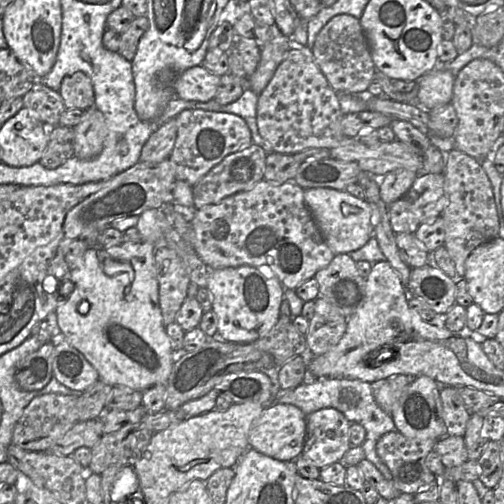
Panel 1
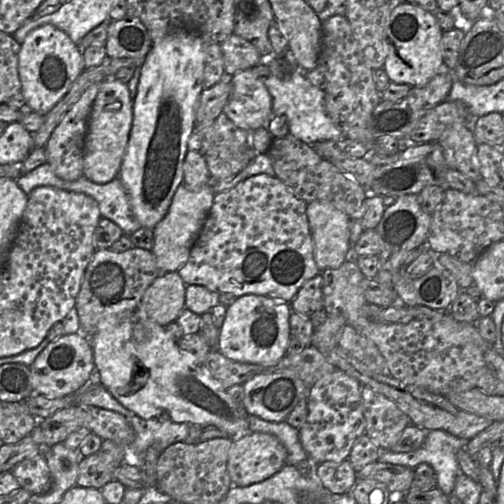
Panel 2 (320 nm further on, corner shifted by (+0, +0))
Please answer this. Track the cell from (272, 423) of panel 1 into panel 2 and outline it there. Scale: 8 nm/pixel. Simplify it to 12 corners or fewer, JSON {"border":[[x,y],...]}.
{"border":[[273,435],[233,439],[227,470],[236,486],[263,481],[286,465]]}

